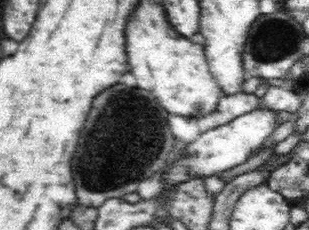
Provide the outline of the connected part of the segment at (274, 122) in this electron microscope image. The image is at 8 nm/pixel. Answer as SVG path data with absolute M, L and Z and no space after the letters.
M250 108L248 113L241 113L227 123L224 123L212 130L204 131L197 139L188 143L186 147L187 157L180 159L165 176L168 185L176 185L186 180L190 174L195 176L212 176L216 172L230 170L242 162L246 162L249 156L254 155L263 146L268 137L274 134L279 126L279 112L267 108Z

